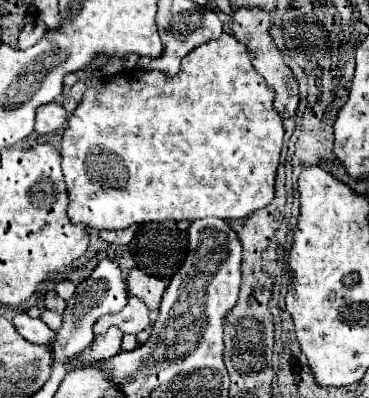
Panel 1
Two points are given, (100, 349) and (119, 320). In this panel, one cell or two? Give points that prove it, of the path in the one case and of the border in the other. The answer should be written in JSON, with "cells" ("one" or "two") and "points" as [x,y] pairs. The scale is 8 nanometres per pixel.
{"cells":"two","points":[[96,336],[103,335],[104,333],[106,333],[106,331],[108,331],[110,327],[113,326],[119,327],[119,330],[122,330],[125,334]]}

